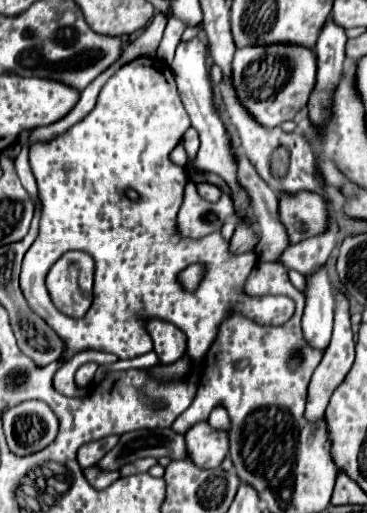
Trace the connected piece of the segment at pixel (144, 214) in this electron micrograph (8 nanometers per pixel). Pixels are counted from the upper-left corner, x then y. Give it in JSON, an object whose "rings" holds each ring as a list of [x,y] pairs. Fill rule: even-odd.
{"rings":[[[140,56],[140,58],[136,58],[136,60],[132,60],[130,64],[126,64],[126,66],[122,66],[106,84],[104,84],[104,88],[100,90],[100,96],[98,96],[98,102],[96,102],[96,108],[82,120],[82,122],[78,122],[76,126],[72,126],[66,134],[62,134],[62,136],[58,136],[56,140],[51,140],[48,144],[32,144],[32,148],[30,148],[30,156],[28,156],[28,160],[30,160],[30,168],[32,168],[32,174],[34,174],[34,178],[36,178],[36,184],[38,184],[38,200],[40,200],[40,204],[42,204],[42,215],[40,216],[40,230],[38,230],[38,238],[34,240],[34,244],[30,246],[30,250],[26,252],[26,256],[24,256],[24,264],[22,264],[22,274],[20,274],[20,288],[22,288],[22,292],[24,292],[24,296],[26,296],[26,300],[28,300],[28,304],[32,304],[32,308],[40,314],[40,316],[44,316],[46,320],[48,320],[48,324],[52,324],[52,328],[58,332],[58,336],[62,336],[64,338],[64,342],[66,342],[66,356],[68,358],[72,358],[74,354],[78,354],[78,352],[82,352],[82,350],[100,350],[100,352],[110,352],[110,354],[116,354],[118,358],[136,358],[136,356],[142,356],[142,354],[146,354],[146,352],[150,352],[152,350],[152,338],[146,334],[146,328],[144,328],[144,320],[146,320],[146,316],[154,316],[154,318],[162,318],[162,320],[168,320],[168,322],[172,322],[172,362],[176,362],[178,358],[182,358],[184,356],[184,352],[188,354],[188,356],[204,356],[206,352],[208,352],[208,348],[212,346],[212,342],[214,342],[214,338],[216,338],[216,332],[218,332],[218,326],[220,326],[220,322],[226,318],[226,314],[228,314],[228,310],[234,310],[234,312],[240,313],[244,316],[248,316],[248,318],[252,318],[252,320],[256,320],[256,322],[260,322],[260,324],[284,324],[286,320],[290,320],[292,318],[292,314],[294,314],[294,302],[290,300],[287,296],[262,296],[260,297],[251,297],[244,293],[244,280],[248,278],[248,274],[252,272],[252,268],[256,266],[256,262],[258,262],[258,256],[256,256],[256,252],[244,252],[244,254],[232,254],[230,252],[230,242],[220,234],[220,232],[212,232],[210,236],[202,236],[202,238],[182,238],[180,234],[178,234],[178,228],[176,228],[176,214],[178,214],[178,208],[180,208],[180,204],[182,204],[182,198],[184,198],[184,186],[186,186],[186,182],[188,182],[188,172],[186,172],[186,168],[182,168],[182,166],[178,166],[178,164],[174,164],[172,160],[170,160],[170,152],[176,148],[176,144],[182,140],[182,136],[184,136],[184,132],[190,128],[190,118],[188,118],[188,112],[184,110],[184,106],[182,106],[182,100],[180,100],[180,96],[178,96],[178,90],[176,90],[176,82],[174,82],[174,76],[172,76],[172,70],[170,70],[170,66],[166,64],[166,62],[162,62],[160,58],[152,58],[152,56]],[[126,188],[134,188],[136,192],[138,192],[138,200],[128,200],[126,196],[124,196],[124,192],[126,192]],[[70,250],[82,250],[82,252],[88,252],[92,258],[94,258],[94,266],[96,266],[96,272],[94,272],[94,300],[92,300],[92,306],[90,306],[90,310],[86,312],[86,316],[84,318],[70,318],[70,316],[64,316],[56,306],[54,306],[54,302],[52,302],[52,298],[50,298],[50,294],[48,294],[48,290],[46,290],[46,286],[44,286],[44,278],[46,278],[46,274],[50,272],[50,268],[52,268],[52,264],[62,256],[62,254],[66,254],[66,252],[70,252]],[[190,264],[202,264],[202,266],[206,266],[206,272],[204,272],[204,278],[202,278],[202,282],[198,284],[198,288],[194,290],[194,292],[188,292],[188,290],[184,290],[182,288],[182,284],[178,282],[178,274],[186,268],[186,266],[190,266]]]}

